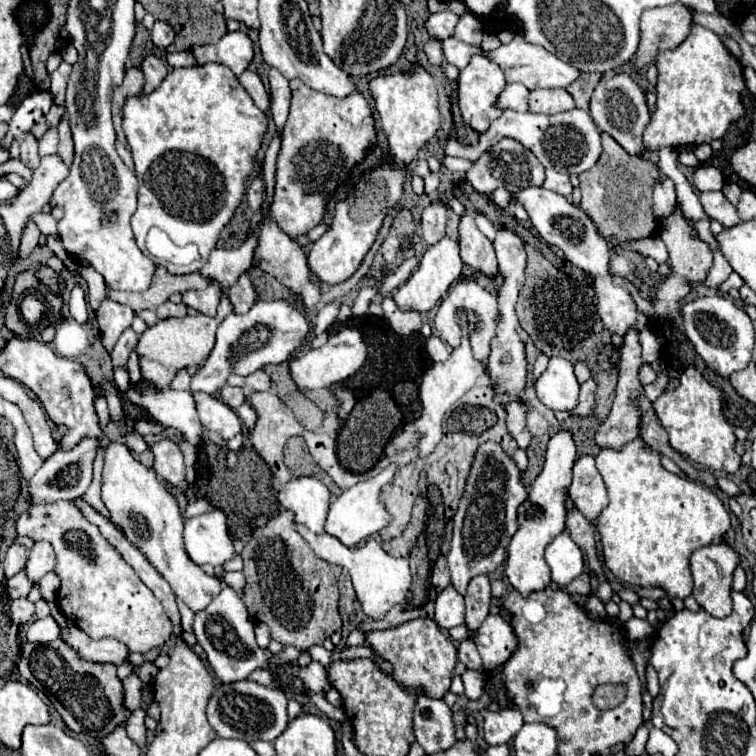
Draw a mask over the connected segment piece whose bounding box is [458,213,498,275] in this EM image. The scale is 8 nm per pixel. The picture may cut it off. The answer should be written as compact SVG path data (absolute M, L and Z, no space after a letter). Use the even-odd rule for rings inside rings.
M466 213L460 219L460 259L480 271L484 271L484 275L496 275L498 271L498 263L496 263L496 253L494 253L494 245L488 237L484 237L476 223L474 217L470 213Z

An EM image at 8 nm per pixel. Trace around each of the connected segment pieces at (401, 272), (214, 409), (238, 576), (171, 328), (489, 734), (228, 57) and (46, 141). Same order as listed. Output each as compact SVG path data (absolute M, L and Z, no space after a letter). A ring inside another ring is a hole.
M412 257L412 259L406 259L396 271L392 271L388 277L386 277L386 281L382 283L382 287L380 287L380 291L382 293L388 293L388 291L394 291L396 287L400 287L408 277L410 277L410 271L414 269L414 267L418 267L418 259L416 257Z
M196 391L194 401L198 405L200 421L206 429L220 433L224 439L232 439L242 429L240 417L222 399L204 391Z
M224 571L222 581L224 581L226 585L234 587L236 593L240 595L240 591L242 591L242 587L244 587L244 575L242 575L242 573L230 573L230 571Z
M224 295L220 305L218 305L218 315L216 317L206 317L206 315L186 315L182 319L164 319L158 321L154 327L148 327L138 345L138 357L140 357L140 371L142 371L142 379L152 383L158 391L168 389L170 381L174 379L176 371L188 367L188 365L200 365L202 361L206 361L206 357L212 353L214 343L216 343L216 327L224 321L226 315L232 313L232 303L228 301L228 297Z
M502 709L498 713L482 711L484 715L484 739L490 745L505 744L524 725L522 713L518 709Z
M244 31L226 33L214 45L192 47L192 53L200 65L222 63L222 65L230 67L236 75L240 75L244 69L248 69L248 65L252 63L252 57L254 57L252 41Z
M48 129L44 133L44 137L40 139L40 155L54 155L58 149L58 131L56 129Z

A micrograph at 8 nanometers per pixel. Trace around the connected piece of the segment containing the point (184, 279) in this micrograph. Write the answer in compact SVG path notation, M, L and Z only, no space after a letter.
M158 265L152 285L142 293L126 293L126 291L110 291L108 297L132 307L132 311L142 309L156 309L160 303L168 301L172 293L186 293L190 289L206 289L212 283L212 279L204 277L202 273L188 273L188 275L172 275L162 265Z

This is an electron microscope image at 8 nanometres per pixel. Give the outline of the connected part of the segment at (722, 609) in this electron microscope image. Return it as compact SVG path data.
M724 541L700 547L692 553L692 557L690 557L690 569L692 569L692 577L694 577L692 597L700 603L700 607L706 613L710 613L714 617L728 617L732 613L730 593L732 593L732 577L734 577L734 571L738 565L740 565L740 555Z

